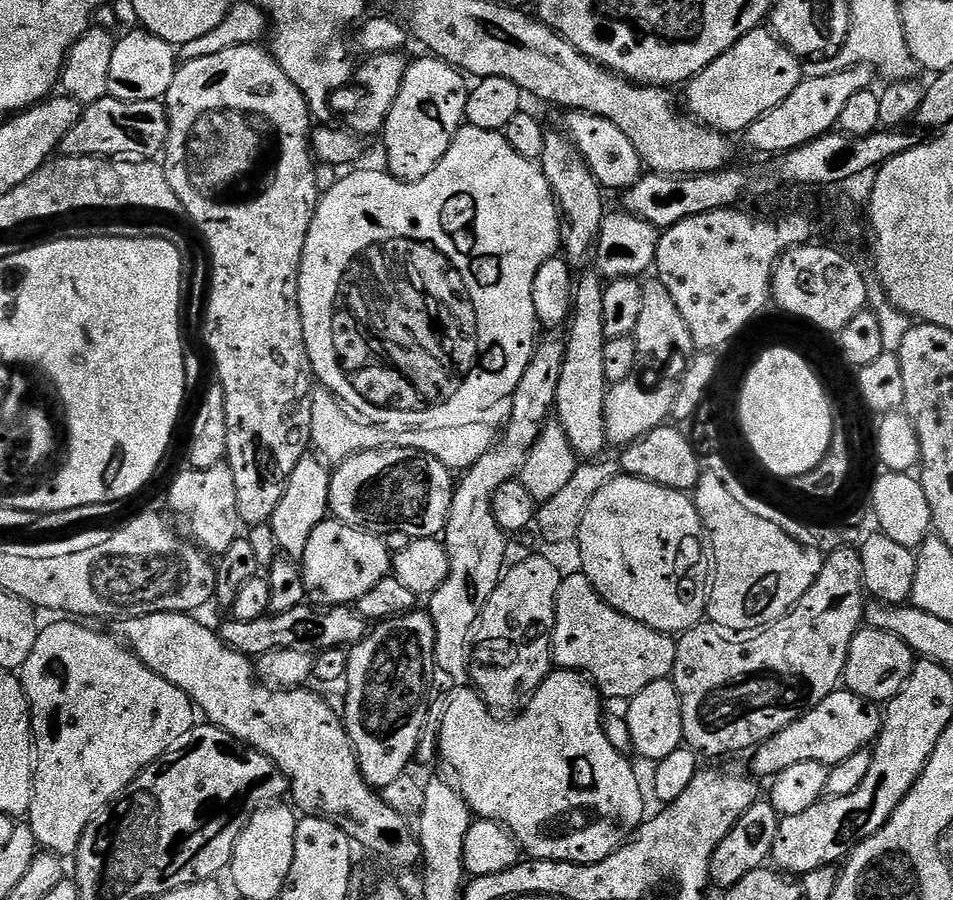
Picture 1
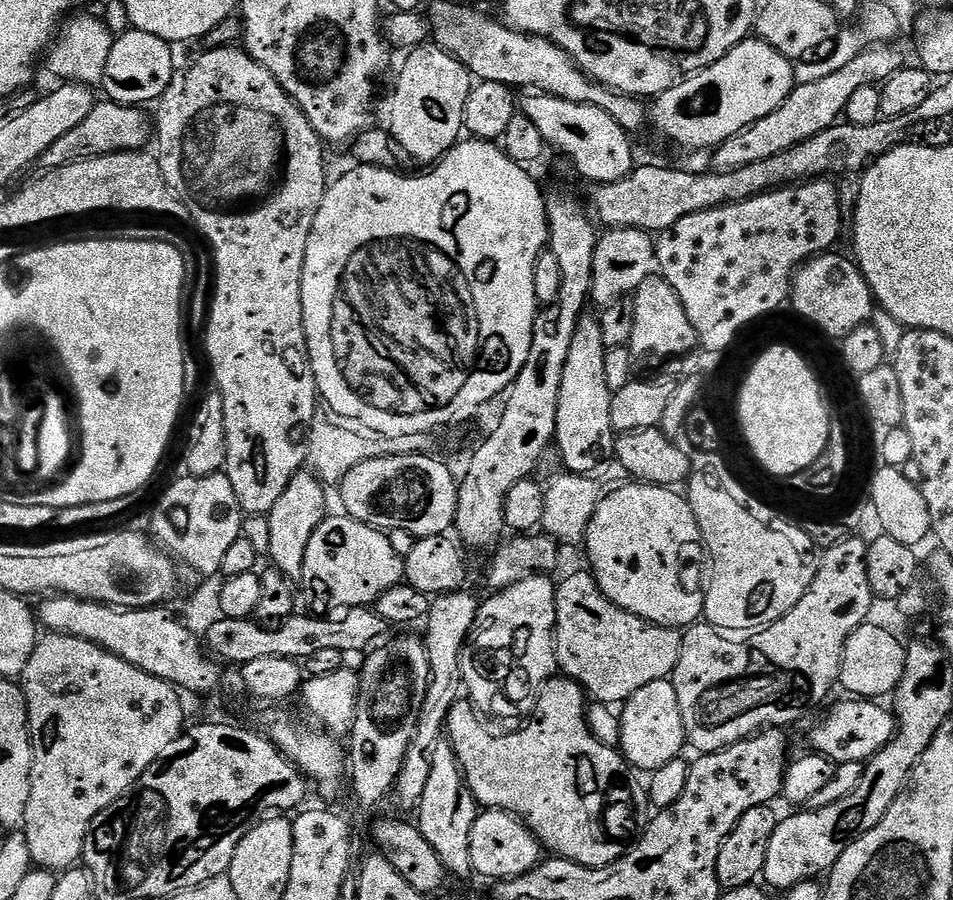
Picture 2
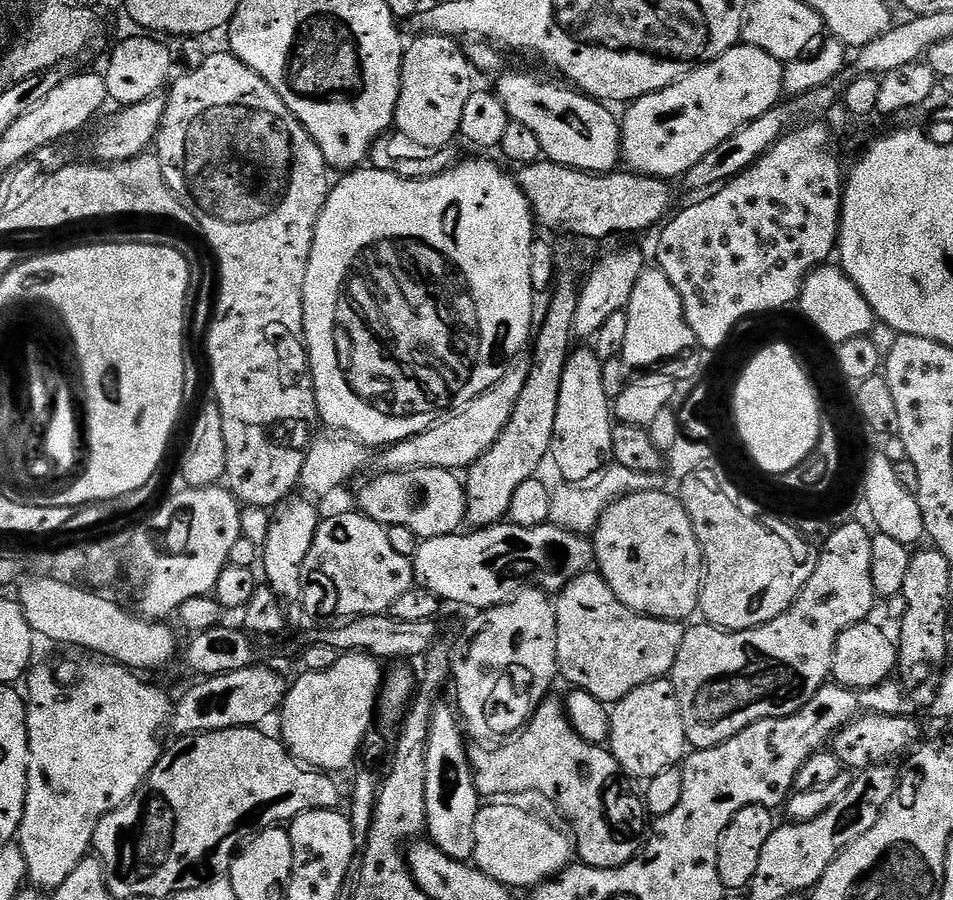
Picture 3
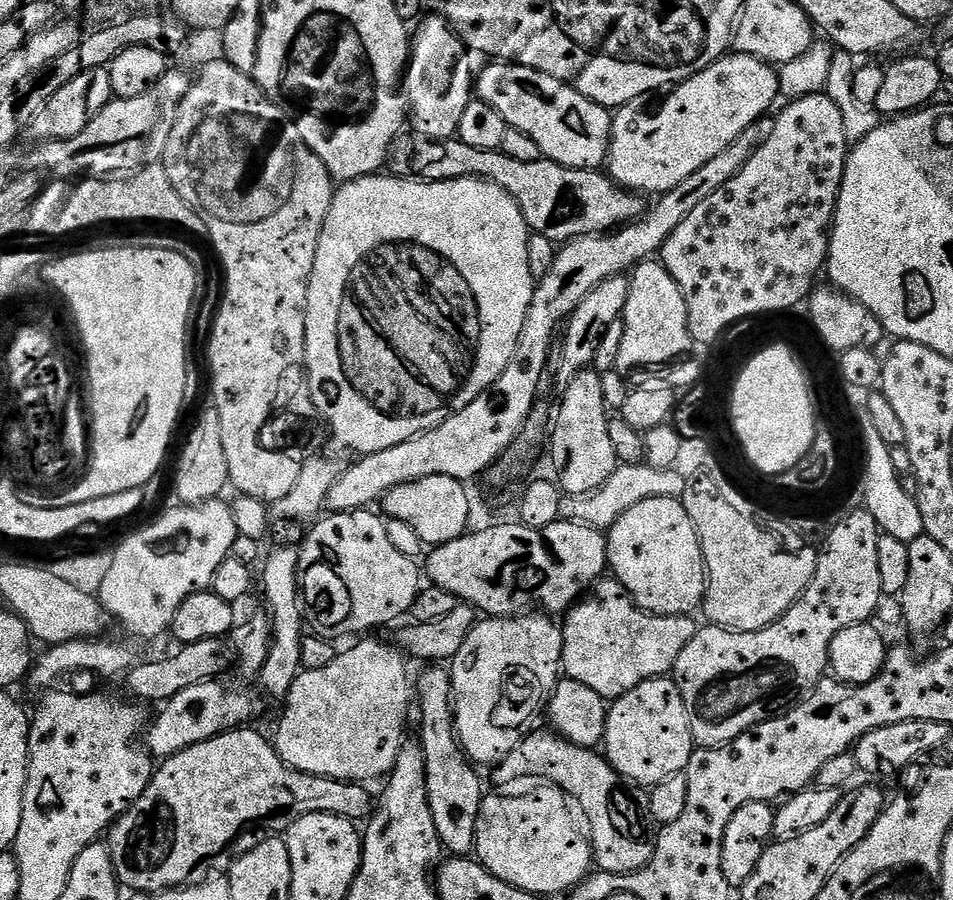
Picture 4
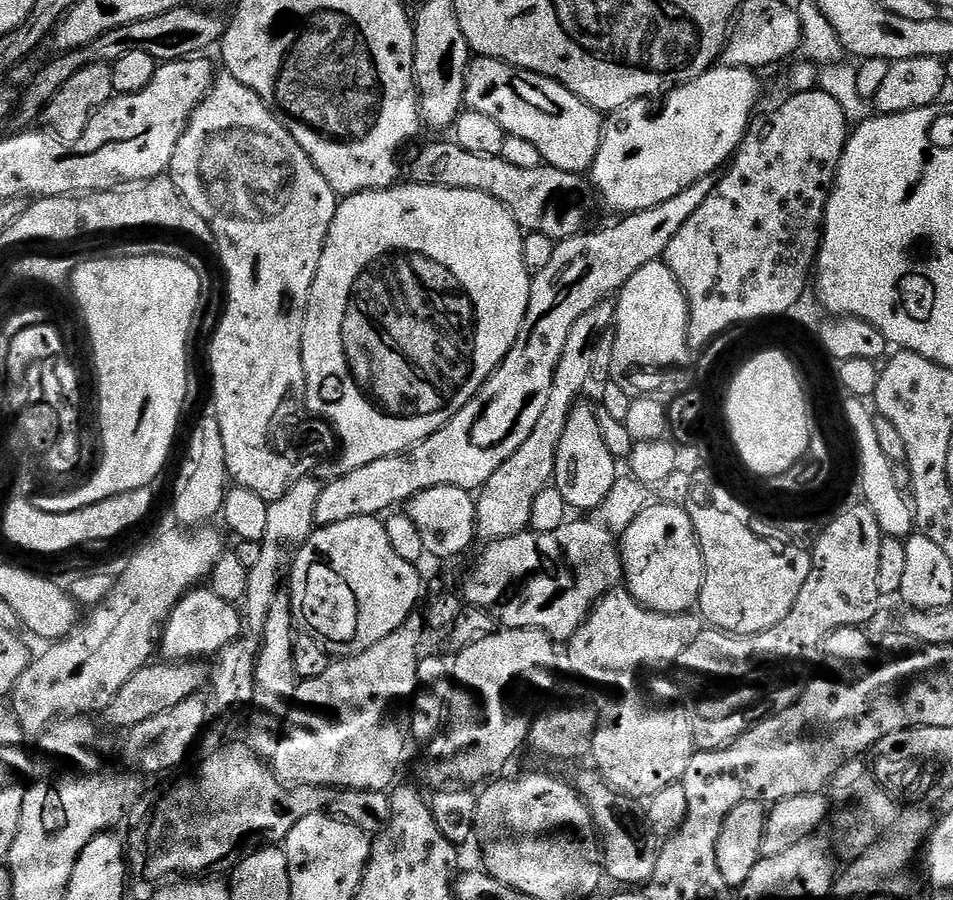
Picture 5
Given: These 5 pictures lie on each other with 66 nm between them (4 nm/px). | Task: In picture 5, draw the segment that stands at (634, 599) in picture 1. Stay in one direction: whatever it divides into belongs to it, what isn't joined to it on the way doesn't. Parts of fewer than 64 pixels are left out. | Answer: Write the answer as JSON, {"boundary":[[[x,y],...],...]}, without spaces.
{"boundary":[[[652,502],[637,514],[628,528],[619,537],[620,561],[624,567],[622,577],[628,593],[637,602],[655,612],[692,612],[699,605],[700,591],[704,581],[704,555],[700,549],[698,538],[694,534],[694,526],[688,513],[678,504]]]}

